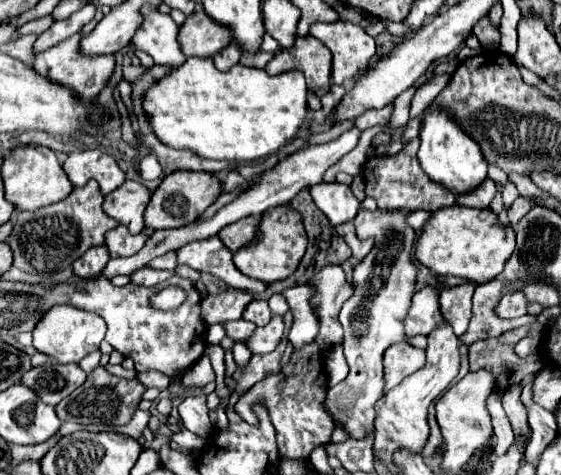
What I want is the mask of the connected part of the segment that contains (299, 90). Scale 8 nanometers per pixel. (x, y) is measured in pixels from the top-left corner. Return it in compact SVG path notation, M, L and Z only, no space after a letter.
M189 57L183 65L179 65L177 69L171 69L161 81L157 81L155 85L151 85L145 95L143 95L143 111L149 119L149 125L153 129L153 133L157 135L157 139L171 147L171 149L185 149L185 151L191 151L199 157L207 157L207 159L225 159L225 161L255 161L255 159L261 159L261 157L269 157L269 155L275 155L297 131L299 127L303 125L305 121L305 115L307 115L307 87L305 87L305 77L301 75L301 71L287 71L287 73L281 73L277 77L271 77L265 73L265 69L253 69L253 67L245 67L245 65L233 65L229 71L221 73L213 67L213 59L211 57Z

